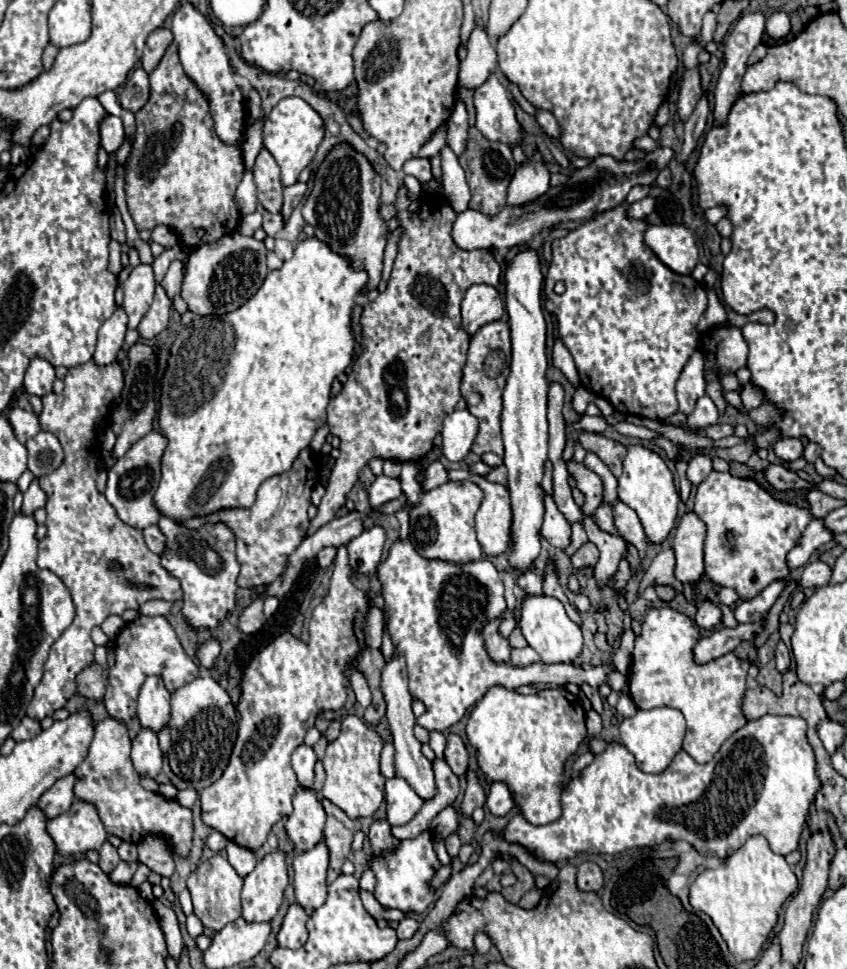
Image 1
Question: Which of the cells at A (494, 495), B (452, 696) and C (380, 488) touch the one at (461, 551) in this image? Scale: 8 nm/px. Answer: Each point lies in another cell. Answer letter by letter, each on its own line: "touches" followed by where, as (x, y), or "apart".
A: touches (477, 509)
B: touches (439, 559)
C: touches (400, 485)

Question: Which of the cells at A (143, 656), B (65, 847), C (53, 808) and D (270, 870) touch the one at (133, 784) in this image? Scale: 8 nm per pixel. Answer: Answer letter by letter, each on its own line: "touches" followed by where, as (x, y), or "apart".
A: touches (116, 719)
B: touches (97, 813)
C: touches (74, 786)
D: apart

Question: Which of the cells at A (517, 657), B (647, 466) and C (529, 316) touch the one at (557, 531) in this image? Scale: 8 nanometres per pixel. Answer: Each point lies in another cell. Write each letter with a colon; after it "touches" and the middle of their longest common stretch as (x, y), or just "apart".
A: apart
B: apart
C: touches (543, 514)

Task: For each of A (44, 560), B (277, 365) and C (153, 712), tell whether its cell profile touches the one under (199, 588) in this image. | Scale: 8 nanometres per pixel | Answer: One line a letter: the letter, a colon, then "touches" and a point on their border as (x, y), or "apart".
A: touches (172, 576)
B: touches (171, 518)
C: apart

